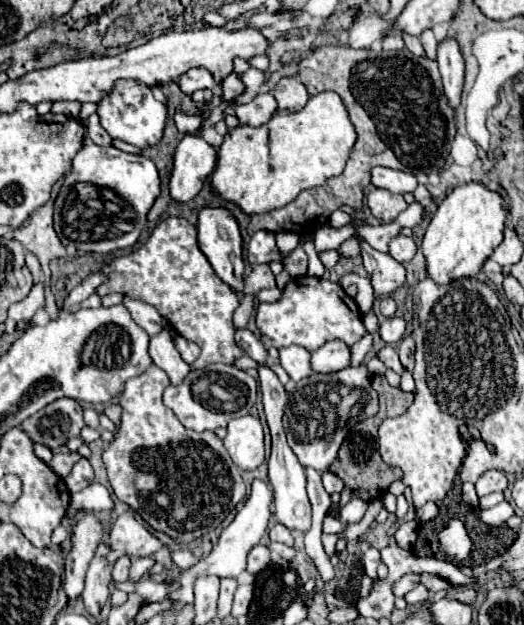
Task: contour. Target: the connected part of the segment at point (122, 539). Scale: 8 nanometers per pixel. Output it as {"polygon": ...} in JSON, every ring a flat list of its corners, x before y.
{"polygon":[[135,511,119,515,111,527,107,543,111,545,111,563,115,563,121,555,149,557,163,547,163,543,137,519]]}

